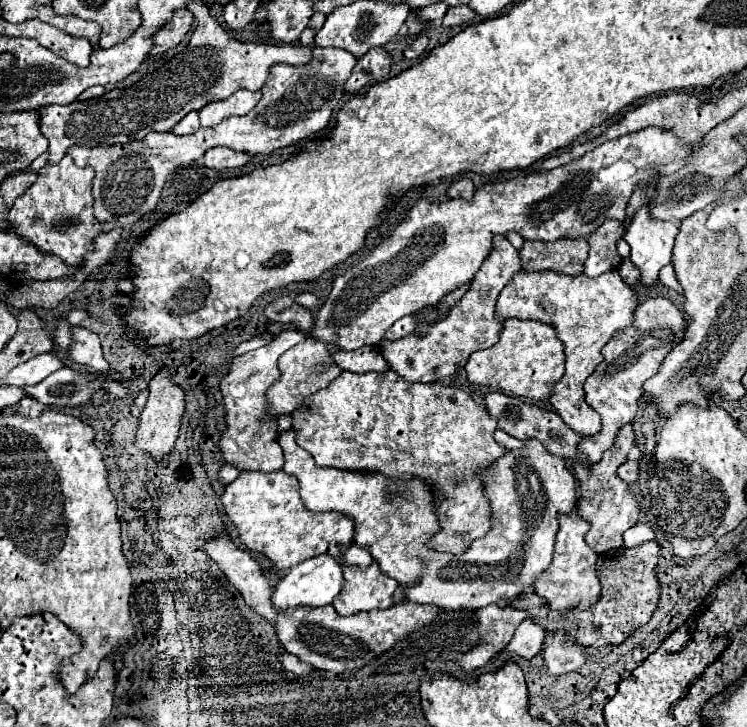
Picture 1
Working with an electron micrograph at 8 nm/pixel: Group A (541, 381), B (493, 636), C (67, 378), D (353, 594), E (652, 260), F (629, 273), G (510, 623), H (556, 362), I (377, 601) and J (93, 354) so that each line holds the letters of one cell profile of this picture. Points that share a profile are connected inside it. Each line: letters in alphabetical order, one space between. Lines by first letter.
A H
B G
C
D I
E
F
J

